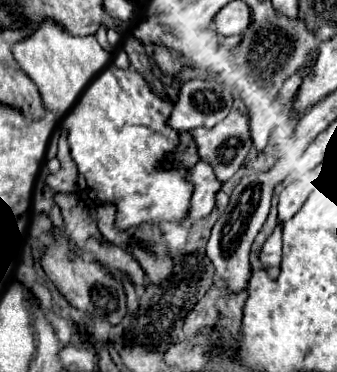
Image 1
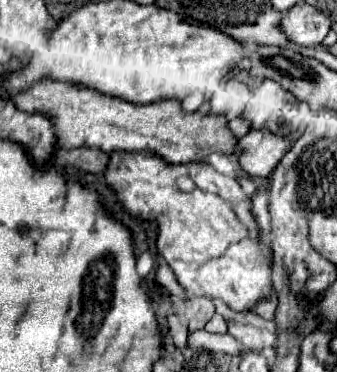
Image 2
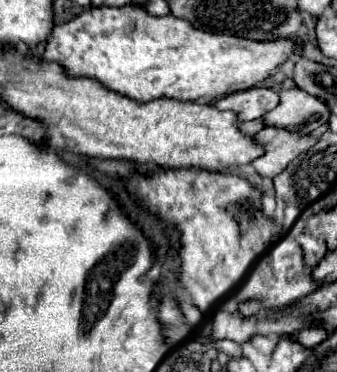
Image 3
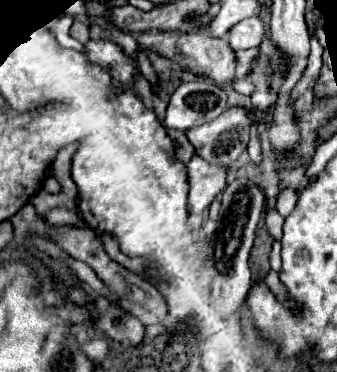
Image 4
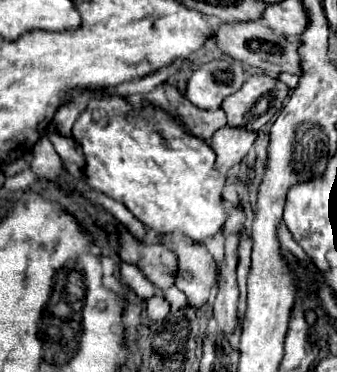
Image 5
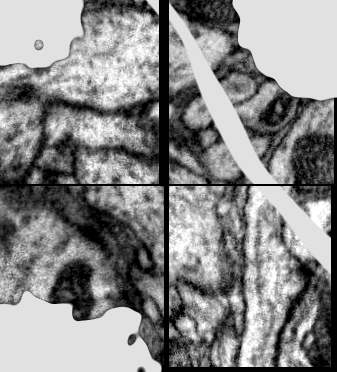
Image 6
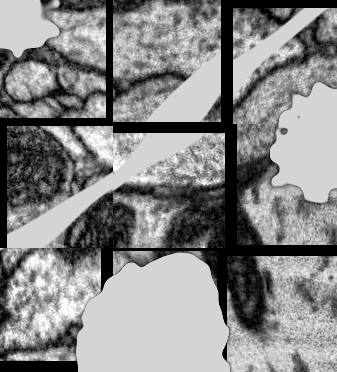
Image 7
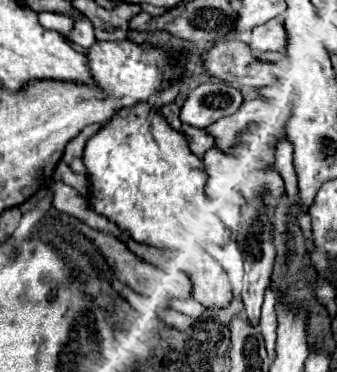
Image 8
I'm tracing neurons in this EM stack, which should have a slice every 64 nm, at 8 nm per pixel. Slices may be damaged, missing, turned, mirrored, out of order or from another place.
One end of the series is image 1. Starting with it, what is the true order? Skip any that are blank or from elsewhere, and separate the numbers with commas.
1, 4, 8, 5, 6, 2, 3, 7

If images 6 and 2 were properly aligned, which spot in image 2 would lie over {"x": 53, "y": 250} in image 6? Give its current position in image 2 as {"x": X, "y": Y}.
{"x": 78, "y": 249}

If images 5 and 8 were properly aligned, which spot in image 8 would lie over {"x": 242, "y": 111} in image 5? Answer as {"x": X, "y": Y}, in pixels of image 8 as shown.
{"x": 243, "y": 130}

